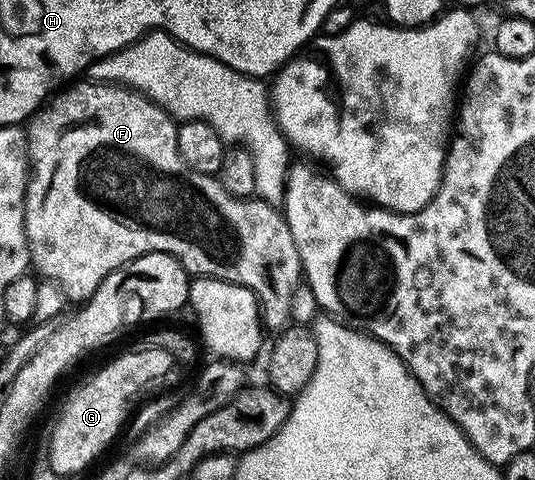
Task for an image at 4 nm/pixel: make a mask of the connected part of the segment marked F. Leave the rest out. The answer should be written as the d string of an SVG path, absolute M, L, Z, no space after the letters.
M81 80L62 89L27 126L31 173L29 191L25 197L25 223L32 269L38 270L36 273L44 281L57 285L70 303L84 304L95 296L95 292L99 292L103 280L107 280L107 276L111 276L116 270L121 270L127 264L148 254L169 254L179 259L181 267L198 279L213 278L216 281L230 282L232 285L242 286L257 294L263 311L264 325L270 331L273 329L273 332L286 329L293 322L291 300L295 300L295 292L303 284L303 271L299 248L295 248L295 236L291 236L291 228L285 220L284 213L260 200L236 199L223 188L220 177L189 170L183 156L179 156L178 129L178 123L162 106L157 106L145 95L138 94L136 90L112 84L98 84L92 80Z

